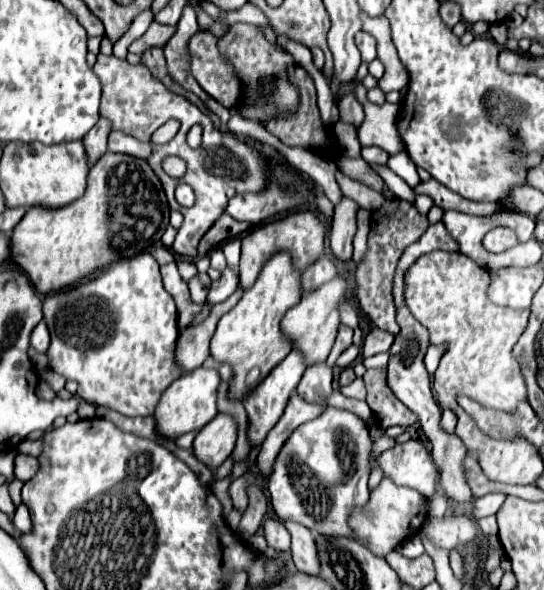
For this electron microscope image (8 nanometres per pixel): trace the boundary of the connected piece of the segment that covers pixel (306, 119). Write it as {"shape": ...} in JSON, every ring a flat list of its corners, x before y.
{"shape":[[292,65,290,75,292,83,300,87,300,97,302,97,300,107,294,115,286,119,284,117,272,119,264,123,264,127,272,135,276,135,284,145,300,145,314,151,318,147,324,147,326,143,326,127,320,121,314,81,300,65]]}

